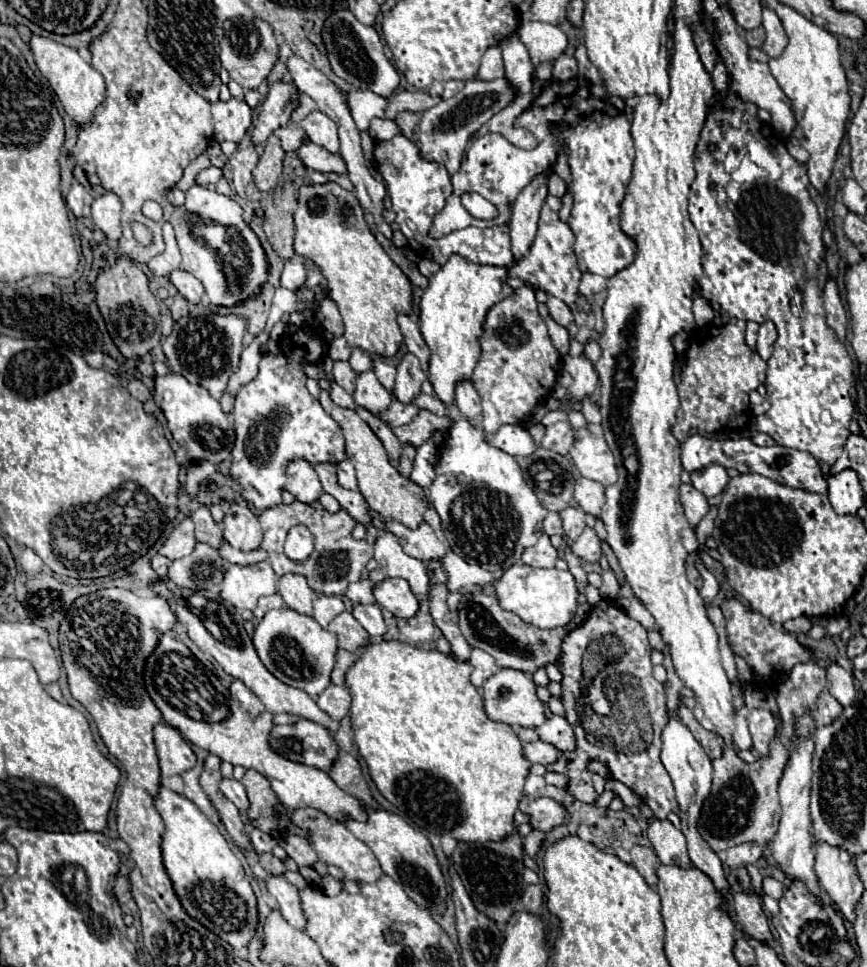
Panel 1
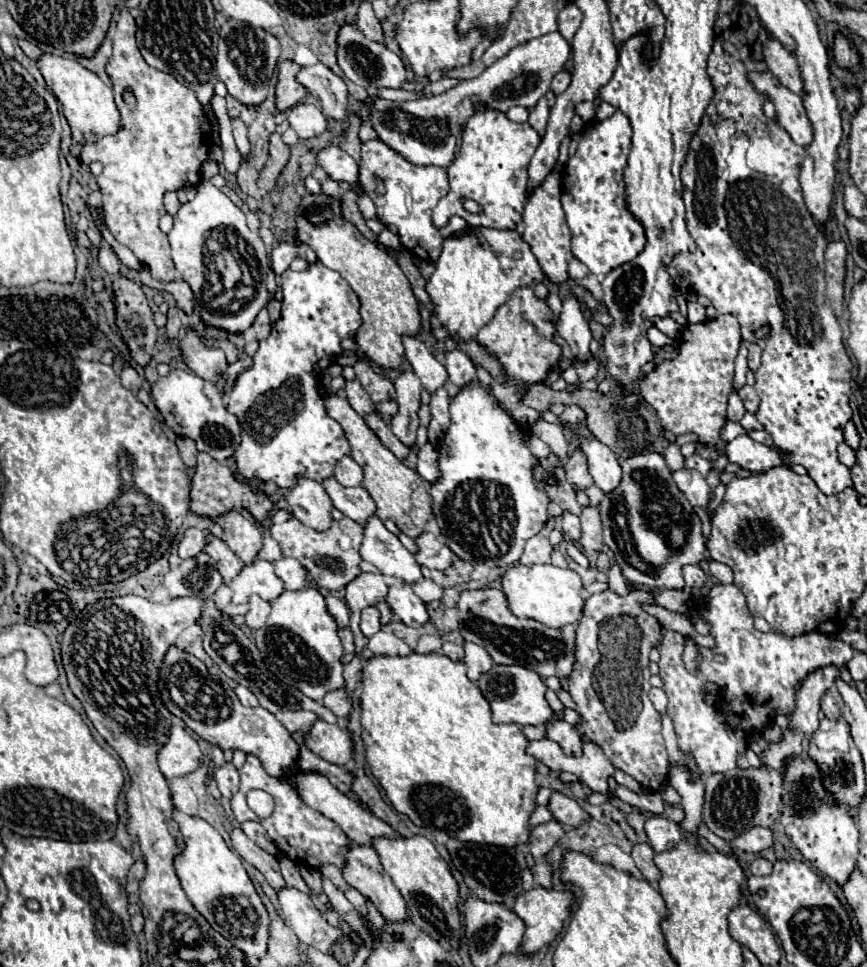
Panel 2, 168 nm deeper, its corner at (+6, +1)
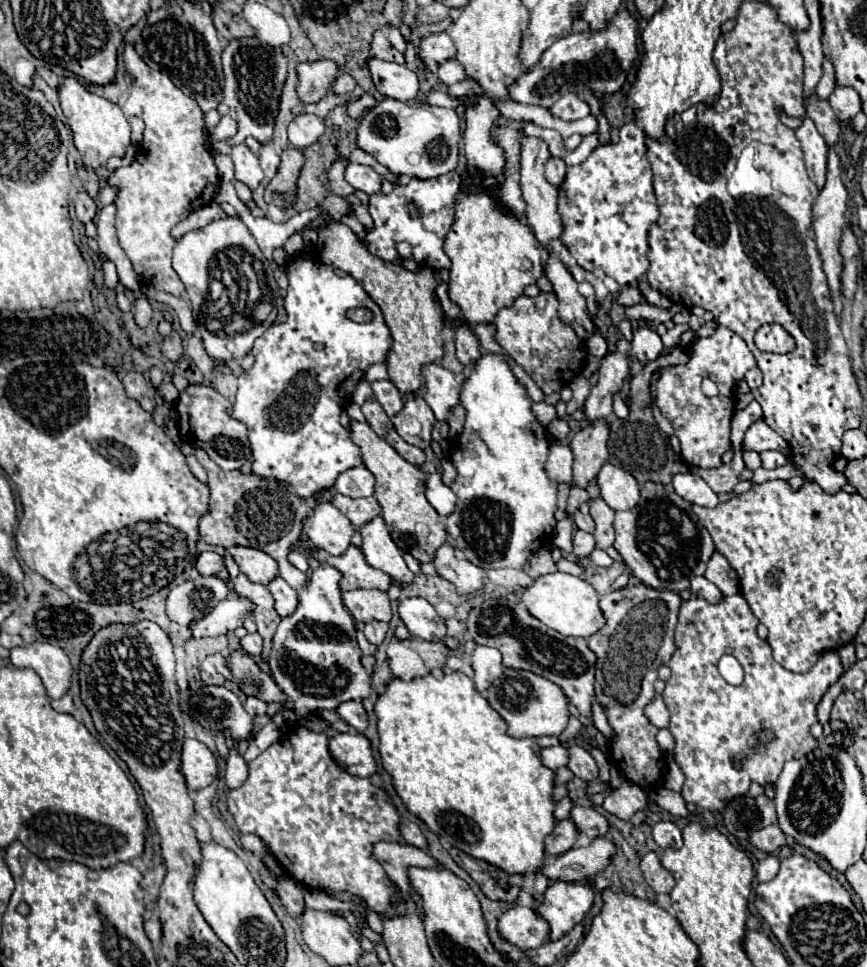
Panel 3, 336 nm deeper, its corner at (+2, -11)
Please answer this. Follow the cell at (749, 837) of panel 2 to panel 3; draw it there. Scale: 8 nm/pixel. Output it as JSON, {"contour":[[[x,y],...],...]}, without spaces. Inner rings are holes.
{"contour":[[[771,824],[771,826],[765,826],[761,830],[755,830],[751,832],[751,844],[759,850],[765,850],[765,852],[777,852],[781,846],[785,846],[785,834],[781,832],[779,824]]]}

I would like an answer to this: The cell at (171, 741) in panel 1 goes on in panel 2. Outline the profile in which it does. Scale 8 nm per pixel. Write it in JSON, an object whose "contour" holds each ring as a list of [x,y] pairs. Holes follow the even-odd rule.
{"contour":[[[179,724],[171,726],[167,744],[157,752],[157,762],[159,762],[161,774],[167,780],[185,776],[185,774],[197,770],[201,760],[203,760],[203,756],[201,756],[197,742],[193,740],[193,736]]]}

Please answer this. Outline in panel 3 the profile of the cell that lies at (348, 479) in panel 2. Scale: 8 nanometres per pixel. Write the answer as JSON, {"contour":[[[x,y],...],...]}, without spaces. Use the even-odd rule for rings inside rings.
{"contour":[[[355,466],[355,468],[339,474],[333,488],[339,494],[351,496],[351,498],[361,498],[361,496],[371,496],[373,486],[375,486],[375,476],[365,466]]]}

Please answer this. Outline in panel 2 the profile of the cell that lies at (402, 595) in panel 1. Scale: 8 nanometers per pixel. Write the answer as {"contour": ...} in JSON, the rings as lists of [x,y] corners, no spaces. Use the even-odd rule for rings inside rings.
{"contour":[[[405,582],[389,588],[387,604],[389,604],[391,612],[407,626],[423,626],[429,620],[425,602]]]}

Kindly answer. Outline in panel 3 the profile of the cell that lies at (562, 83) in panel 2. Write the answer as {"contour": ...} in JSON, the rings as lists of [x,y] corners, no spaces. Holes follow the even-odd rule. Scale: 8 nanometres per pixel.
{"contour":[[[567,94],[563,98],[559,98],[551,108],[549,112],[561,120],[579,120],[579,118],[585,118],[589,114],[589,106],[579,100],[579,96],[575,94]]]}

